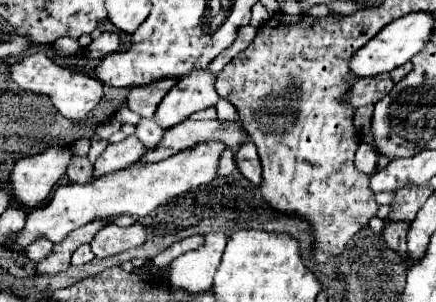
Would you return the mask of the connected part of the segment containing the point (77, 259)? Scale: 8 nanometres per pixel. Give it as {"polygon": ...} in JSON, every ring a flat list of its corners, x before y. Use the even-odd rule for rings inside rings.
{"polygon":[[81,245,81,247,73,253,71,265,85,265,85,263,89,263,91,259,95,259,95,255,91,253,91,247,89,247,89,245]]}

